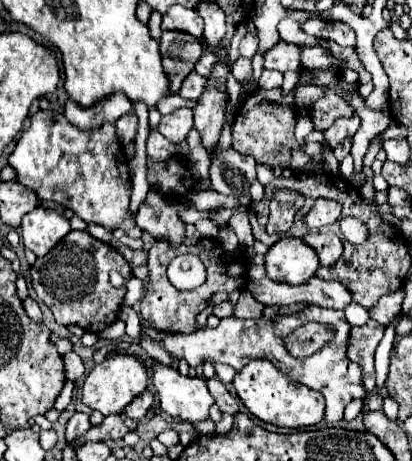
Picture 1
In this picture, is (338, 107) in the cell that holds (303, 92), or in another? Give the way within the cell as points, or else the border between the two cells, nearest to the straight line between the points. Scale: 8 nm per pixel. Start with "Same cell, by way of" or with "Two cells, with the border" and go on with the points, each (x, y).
Two cells, with the border (308, 112), (309, 108), (313, 105), (313, 102), (315, 100), (321, 99), (325, 95), (325, 90), (327, 90), (328, 88)

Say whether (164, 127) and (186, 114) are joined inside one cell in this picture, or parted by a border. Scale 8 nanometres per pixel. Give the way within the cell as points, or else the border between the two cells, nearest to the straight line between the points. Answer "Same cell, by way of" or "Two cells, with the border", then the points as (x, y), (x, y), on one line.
Same cell, by way of (175, 125)

